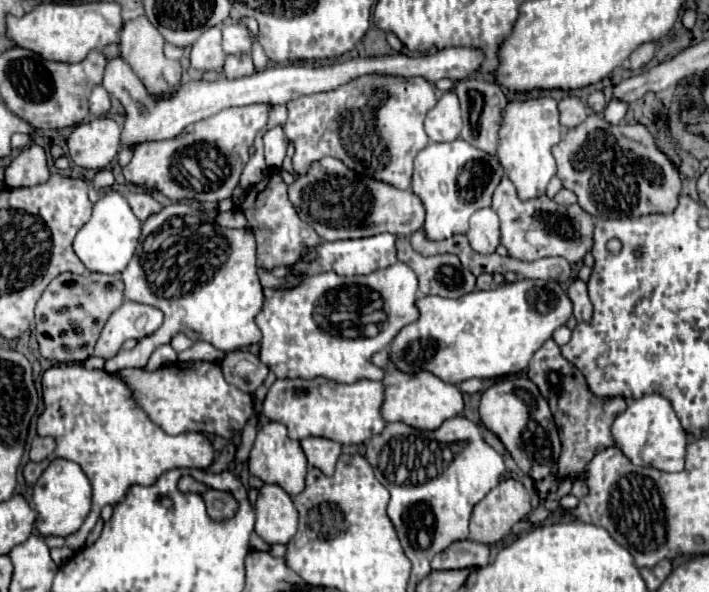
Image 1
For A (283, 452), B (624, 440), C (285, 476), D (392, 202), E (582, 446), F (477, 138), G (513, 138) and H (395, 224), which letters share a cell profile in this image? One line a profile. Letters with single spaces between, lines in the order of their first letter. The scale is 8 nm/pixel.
A C
B
D H
E
F
G

